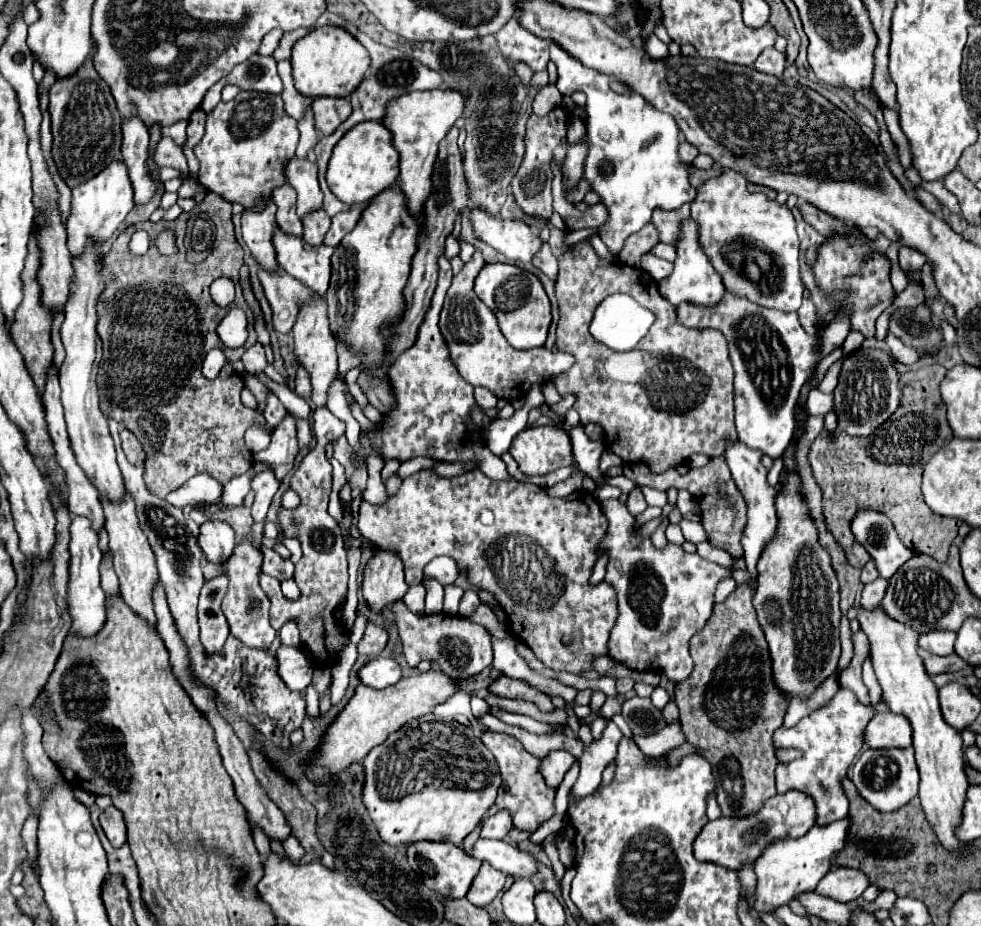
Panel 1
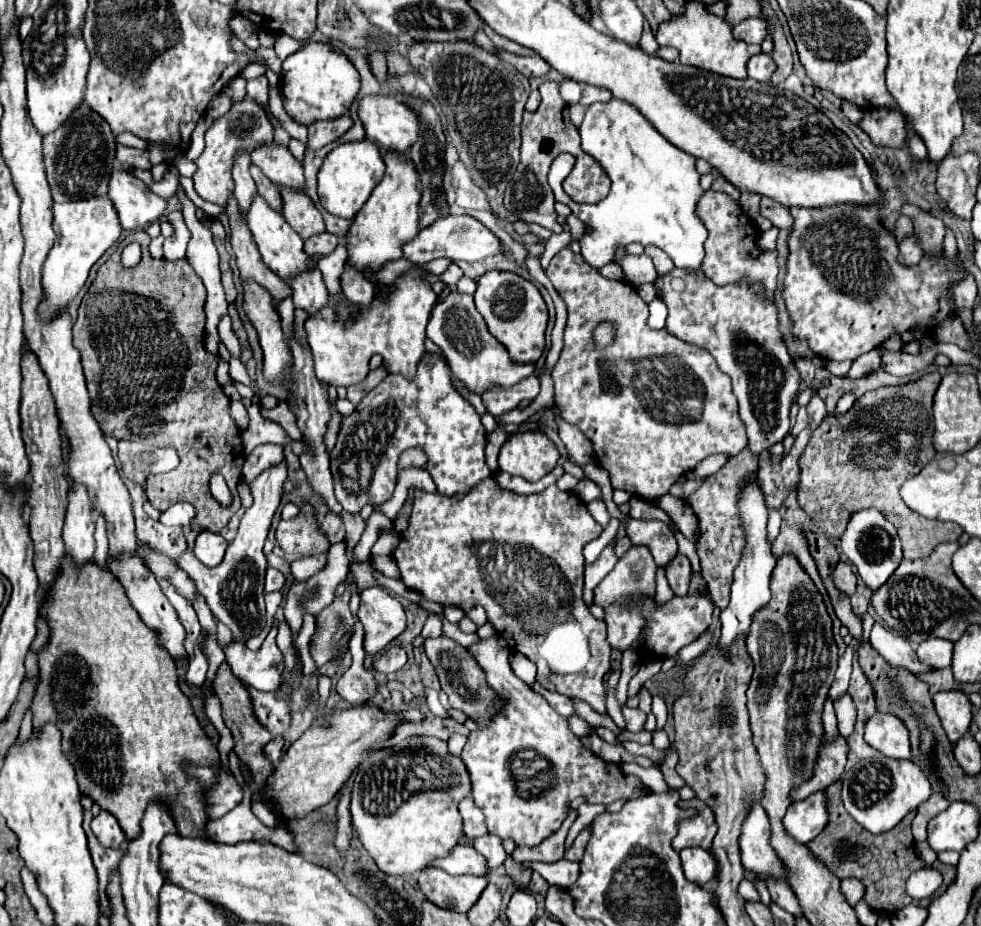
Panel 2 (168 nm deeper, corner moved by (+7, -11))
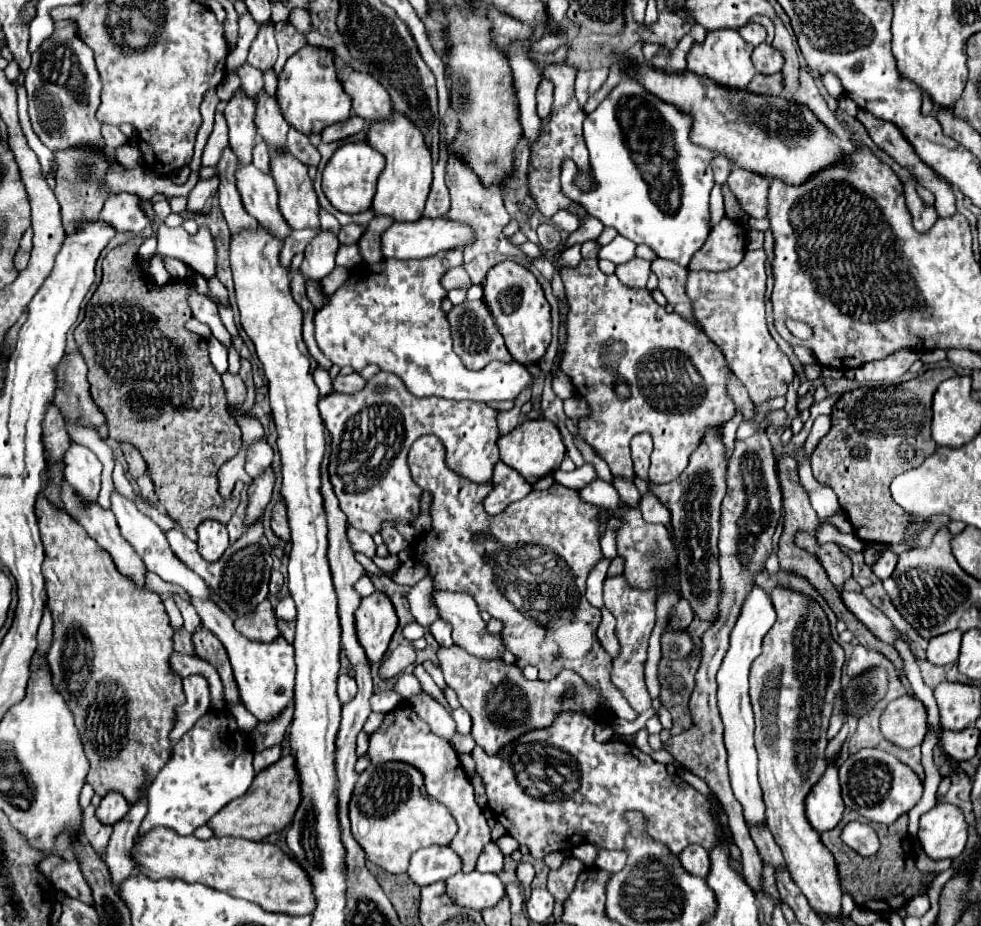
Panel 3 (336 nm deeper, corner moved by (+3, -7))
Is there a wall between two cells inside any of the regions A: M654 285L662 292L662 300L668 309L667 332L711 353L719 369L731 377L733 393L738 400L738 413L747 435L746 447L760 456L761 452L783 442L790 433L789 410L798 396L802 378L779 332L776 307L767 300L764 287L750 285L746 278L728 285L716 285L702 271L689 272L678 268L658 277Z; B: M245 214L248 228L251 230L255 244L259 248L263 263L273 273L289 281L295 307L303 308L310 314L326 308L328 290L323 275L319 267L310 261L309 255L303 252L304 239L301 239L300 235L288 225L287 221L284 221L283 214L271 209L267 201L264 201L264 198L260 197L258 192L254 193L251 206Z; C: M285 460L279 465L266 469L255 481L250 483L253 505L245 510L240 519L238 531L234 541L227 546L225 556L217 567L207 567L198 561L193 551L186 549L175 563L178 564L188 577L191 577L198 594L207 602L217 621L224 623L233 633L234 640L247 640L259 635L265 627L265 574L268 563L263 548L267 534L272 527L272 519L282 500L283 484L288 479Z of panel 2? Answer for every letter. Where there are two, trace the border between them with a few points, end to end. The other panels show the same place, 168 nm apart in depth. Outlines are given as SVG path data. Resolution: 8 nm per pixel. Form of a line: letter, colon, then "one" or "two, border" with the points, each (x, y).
A: one
B: two, border (313, 264), (305, 271), (298, 273), (288, 280)
C: one

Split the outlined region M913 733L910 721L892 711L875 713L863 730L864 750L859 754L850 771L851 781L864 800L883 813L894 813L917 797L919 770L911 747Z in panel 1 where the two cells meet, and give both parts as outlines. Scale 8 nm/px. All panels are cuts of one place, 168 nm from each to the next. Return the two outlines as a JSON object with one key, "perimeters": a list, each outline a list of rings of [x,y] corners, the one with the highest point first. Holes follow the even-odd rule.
{"perimeters":[[[[892,711],[875,713],[863,730],[863,745],[867,749],[911,747],[913,733],[910,721]]],[[[914,747],[867,749],[864,748],[853,763],[851,781],[864,800],[883,813],[894,813],[917,797],[919,770],[914,760]]]]}

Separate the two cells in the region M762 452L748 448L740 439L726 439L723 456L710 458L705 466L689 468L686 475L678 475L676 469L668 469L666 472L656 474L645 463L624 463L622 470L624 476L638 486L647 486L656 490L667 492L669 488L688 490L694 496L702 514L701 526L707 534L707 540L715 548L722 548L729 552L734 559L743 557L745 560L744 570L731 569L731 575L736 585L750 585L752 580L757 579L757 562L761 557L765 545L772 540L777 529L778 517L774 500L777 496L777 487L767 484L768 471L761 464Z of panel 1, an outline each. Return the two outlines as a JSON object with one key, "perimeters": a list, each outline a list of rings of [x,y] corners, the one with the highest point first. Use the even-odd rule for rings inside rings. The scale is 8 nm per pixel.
{"perimeters":[[[[726,439],[723,457],[728,463],[728,469],[739,493],[743,494],[744,501],[747,504],[747,522],[746,527],[743,527],[741,540],[745,569],[731,569],[730,577],[736,581],[736,585],[750,585],[752,580],[757,579],[757,562],[761,553],[769,540],[772,540],[777,529],[778,517],[774,506],[777,487],[770,487],[767,484],[768,471],[760,462],[763,457],[762,452],[748,448],[740,439]]],[[[723,456],[710,458],[705,466],[689,468],[686,475],[678,475],[676,469],[668,469],[666,472],[656,474],[645,463],[624,463],[622,470],[624,470],[623,475],[636,482],[638,486],[647,486],[664,492],[669,488],[677,488],[679,491],[688,490],[699,505],[702,514],[701,526],[710,544],[729,552],[734,559],[743,557],[741,540],[743,527],[746,527],[747,522],[747,504],[743,494],[739,493]]]]}

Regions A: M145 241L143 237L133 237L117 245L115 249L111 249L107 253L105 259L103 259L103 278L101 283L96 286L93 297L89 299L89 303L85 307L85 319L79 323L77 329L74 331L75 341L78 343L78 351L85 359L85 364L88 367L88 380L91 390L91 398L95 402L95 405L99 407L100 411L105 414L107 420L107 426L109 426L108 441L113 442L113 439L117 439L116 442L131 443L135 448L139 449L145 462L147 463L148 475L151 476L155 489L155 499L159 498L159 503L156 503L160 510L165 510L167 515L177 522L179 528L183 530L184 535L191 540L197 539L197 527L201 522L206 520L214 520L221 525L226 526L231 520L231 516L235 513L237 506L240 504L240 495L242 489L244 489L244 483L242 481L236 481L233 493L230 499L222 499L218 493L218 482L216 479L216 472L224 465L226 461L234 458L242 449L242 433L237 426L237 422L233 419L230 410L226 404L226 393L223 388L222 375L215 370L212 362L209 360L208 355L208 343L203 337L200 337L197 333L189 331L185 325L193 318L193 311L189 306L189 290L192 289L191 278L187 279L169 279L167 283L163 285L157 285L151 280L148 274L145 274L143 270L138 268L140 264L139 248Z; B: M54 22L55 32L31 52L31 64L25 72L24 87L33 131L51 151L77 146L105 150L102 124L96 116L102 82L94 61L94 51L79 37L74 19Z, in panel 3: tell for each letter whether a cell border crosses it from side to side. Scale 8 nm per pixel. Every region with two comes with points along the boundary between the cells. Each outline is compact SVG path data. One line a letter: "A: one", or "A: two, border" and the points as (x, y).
A: one
B: one

